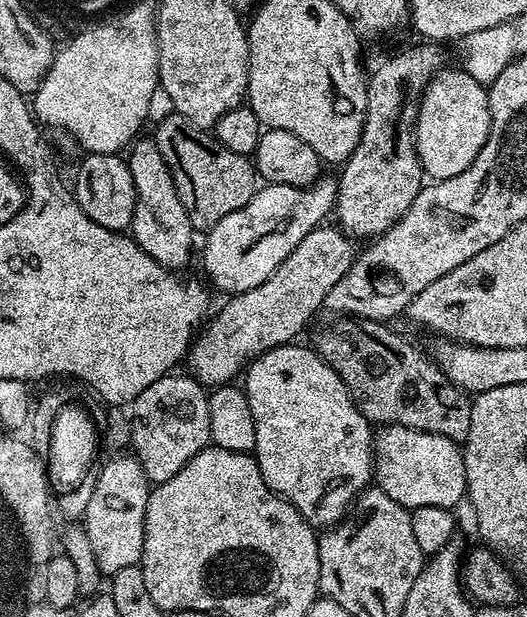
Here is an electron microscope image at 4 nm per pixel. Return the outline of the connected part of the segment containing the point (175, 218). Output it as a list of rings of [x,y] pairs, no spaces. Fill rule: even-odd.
[[[134,140],[127,149],[129,170],[137,196],[131,236],[138,247],[147,251],[147,255],[151,255],[151,259],[155,259],[162,267],[170,271],[181,271],[193,257],[195,230],[187,207],[183,207],[179,199],[179,191],[175,191],[175,179],[171,179],[171,171],[167,163],[163,163],[163,155],[159,155],[156,140],[141,140]]]

